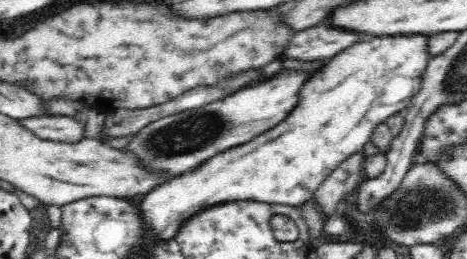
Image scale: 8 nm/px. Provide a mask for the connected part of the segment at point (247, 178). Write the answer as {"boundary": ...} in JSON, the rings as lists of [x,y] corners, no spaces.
{"boundary":[[[377,36],[371,42],[359,42],[337,54],[319,74],[315,74],[305,84],[299,104],[277,128],[271,128],[269,132],[249,142],[216,154],[195,169],[154,188],[147,196],[142,196],[136,205],[144,216],[144,224],[150,230],[150,236],[158,240],[174,238],[185,220],[215,204],[256,201],[303,206],[314,197],[320,184],[341,162],[362,151],[363,145],[371,141],[379,124],[385,123],[394,114],[402,113],[411,104],[413,96],[421,92],[423,76],[429,68],[431,57],[427,36]]]}

